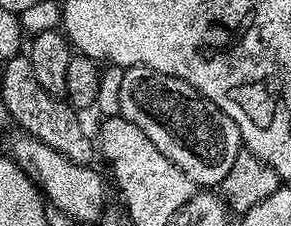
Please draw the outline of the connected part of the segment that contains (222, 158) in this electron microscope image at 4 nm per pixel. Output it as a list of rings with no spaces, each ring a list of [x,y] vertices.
[[[141,65],[125,68],[121,75],[117,107],[120,114],[132,121],[132,125],[137,125],[148,137],[148,141],[152,141],[152,145],[156,145],[156,149],[164,153],[164,157],[168,157],[168,161],[179,167],[195,185],[202,189],[217,188],[224,181],[224,177],[228,177],[228,169],[232,169],[236,153],[244,147],[236,121],[232,121],[232,117],[225,115],[199,91],[192,89],[192,85],[180,81],[175,75],[160,73],[156,69]]]

